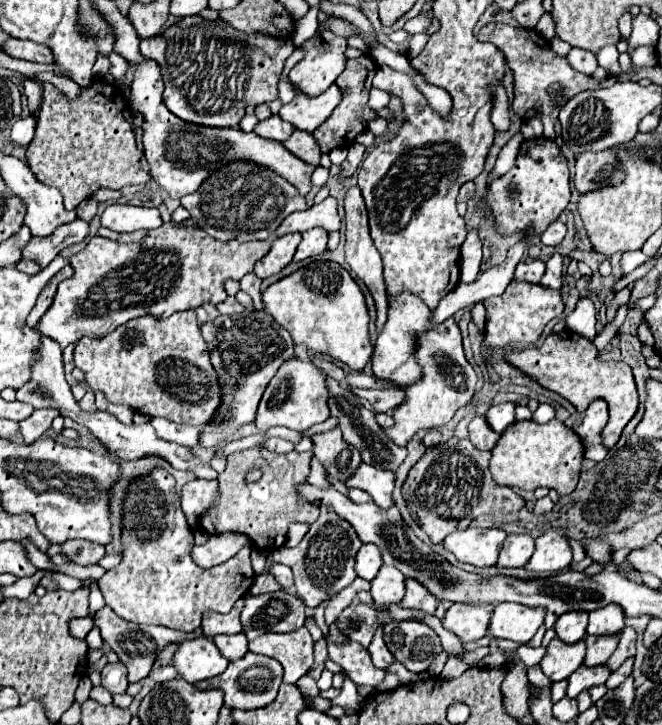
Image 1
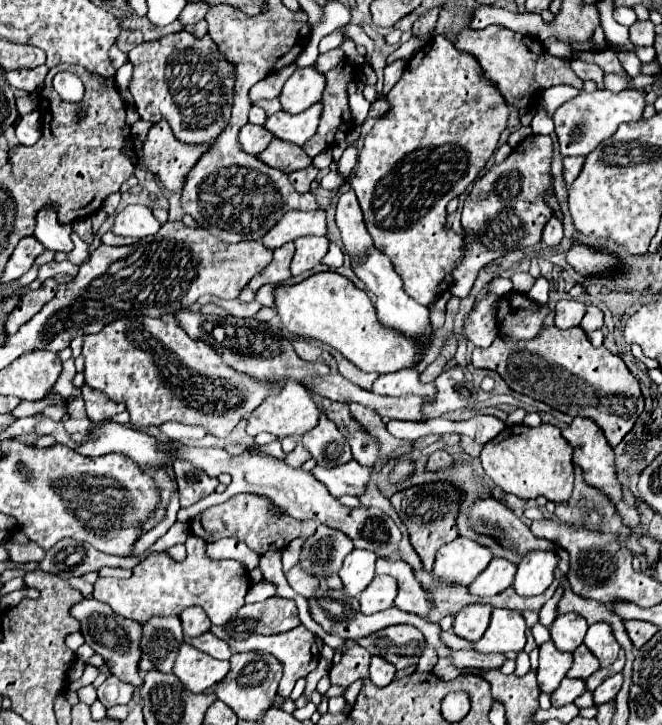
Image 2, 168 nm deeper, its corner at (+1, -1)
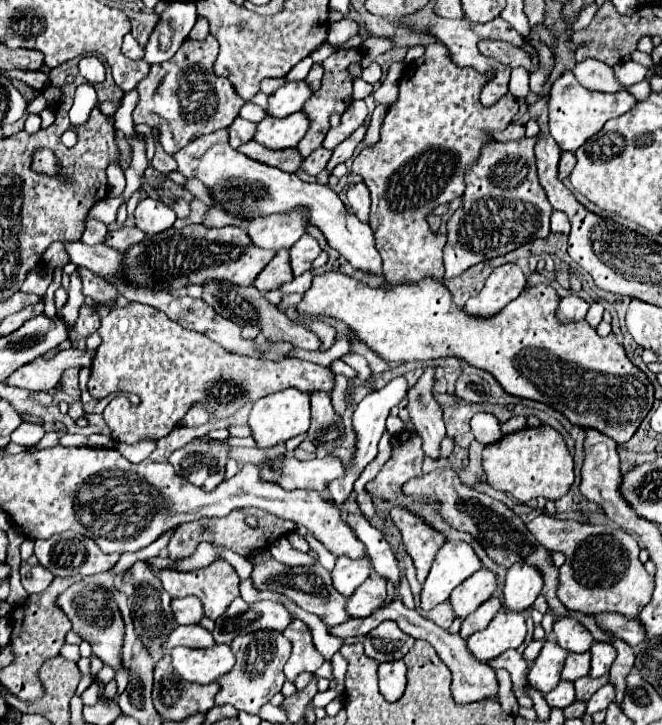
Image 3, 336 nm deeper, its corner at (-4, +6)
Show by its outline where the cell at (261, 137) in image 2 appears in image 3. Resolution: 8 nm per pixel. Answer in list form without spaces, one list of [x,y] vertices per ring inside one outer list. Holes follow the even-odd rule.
[[[236,118],[230,126],[228,126],[228,134],[230,134],[230,146],[238,148],[244,142],[250,142],[252,136],[256,132],[256,124],[248,122],[244,118]]]

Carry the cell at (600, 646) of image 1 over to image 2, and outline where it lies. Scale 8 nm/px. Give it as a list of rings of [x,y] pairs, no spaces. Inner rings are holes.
[[[579,645],[573,653],[573,657],[575,657],[575,661],[573,661],[573,667],[569,669],[567,677],[587,679],[589,675],[593,675],[599,669],[599,661],[595,661],[593,653],[585,645]]]

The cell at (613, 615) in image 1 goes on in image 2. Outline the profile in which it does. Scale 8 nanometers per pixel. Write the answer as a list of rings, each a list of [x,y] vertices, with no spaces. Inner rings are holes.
[[[593,623],[593,625],[589,625],[589,631],[587,631],[583,643],[601,661],[601,667],[609,667],[617,659],[619,643],[615,641],[613,629],[609,625],[605,625],[605,623]]]

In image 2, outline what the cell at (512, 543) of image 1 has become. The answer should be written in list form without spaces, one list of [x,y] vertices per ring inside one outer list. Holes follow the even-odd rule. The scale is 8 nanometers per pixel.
[[[495,557],[489,567],[469,585],[469,591],[481,597],[489,597],[489,595],[497,595],[503,589],[511,587],[511,581],[515,579],[515,569],[517,565],[511,563],[509,559],[503,557]]]

